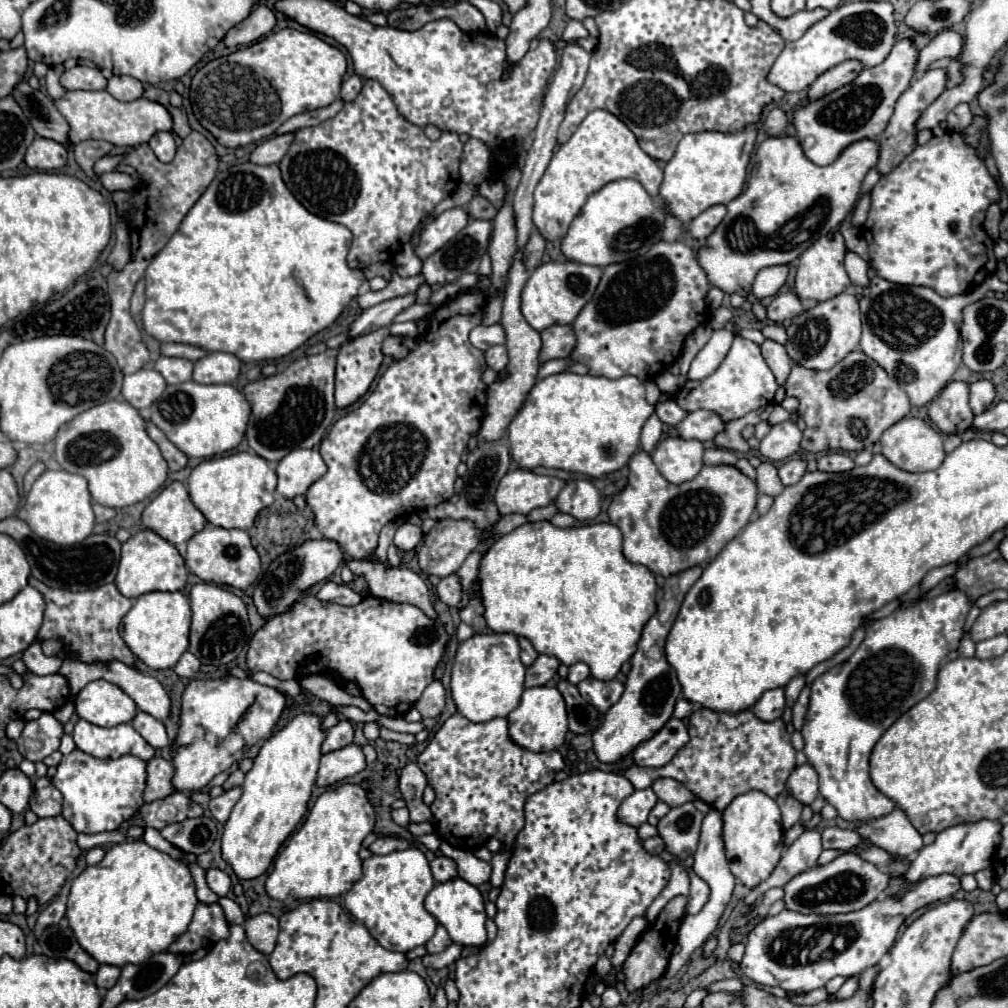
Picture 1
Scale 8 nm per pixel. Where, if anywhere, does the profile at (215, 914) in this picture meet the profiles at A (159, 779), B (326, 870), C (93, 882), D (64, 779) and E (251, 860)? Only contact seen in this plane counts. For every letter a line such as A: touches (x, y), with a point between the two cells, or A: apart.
A: apart
B: apart
C: touches (187, 927)
D: apart
E: apart

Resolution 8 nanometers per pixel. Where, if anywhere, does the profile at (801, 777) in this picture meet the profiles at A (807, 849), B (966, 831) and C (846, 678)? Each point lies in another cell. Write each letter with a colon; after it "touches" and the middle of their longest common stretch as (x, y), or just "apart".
A: apart
B: apart
C: touches (817, 777)

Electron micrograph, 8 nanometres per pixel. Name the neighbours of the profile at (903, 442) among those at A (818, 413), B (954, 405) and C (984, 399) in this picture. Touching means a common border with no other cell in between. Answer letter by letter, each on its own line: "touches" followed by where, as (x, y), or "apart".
A: touches (892, 425)
B: touches (935, 427)
C: apart

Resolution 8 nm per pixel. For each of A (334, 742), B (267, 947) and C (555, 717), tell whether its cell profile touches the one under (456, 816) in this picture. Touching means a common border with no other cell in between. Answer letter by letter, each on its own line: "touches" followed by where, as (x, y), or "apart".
A: apart
B: apart
C: touches (523, 747)

